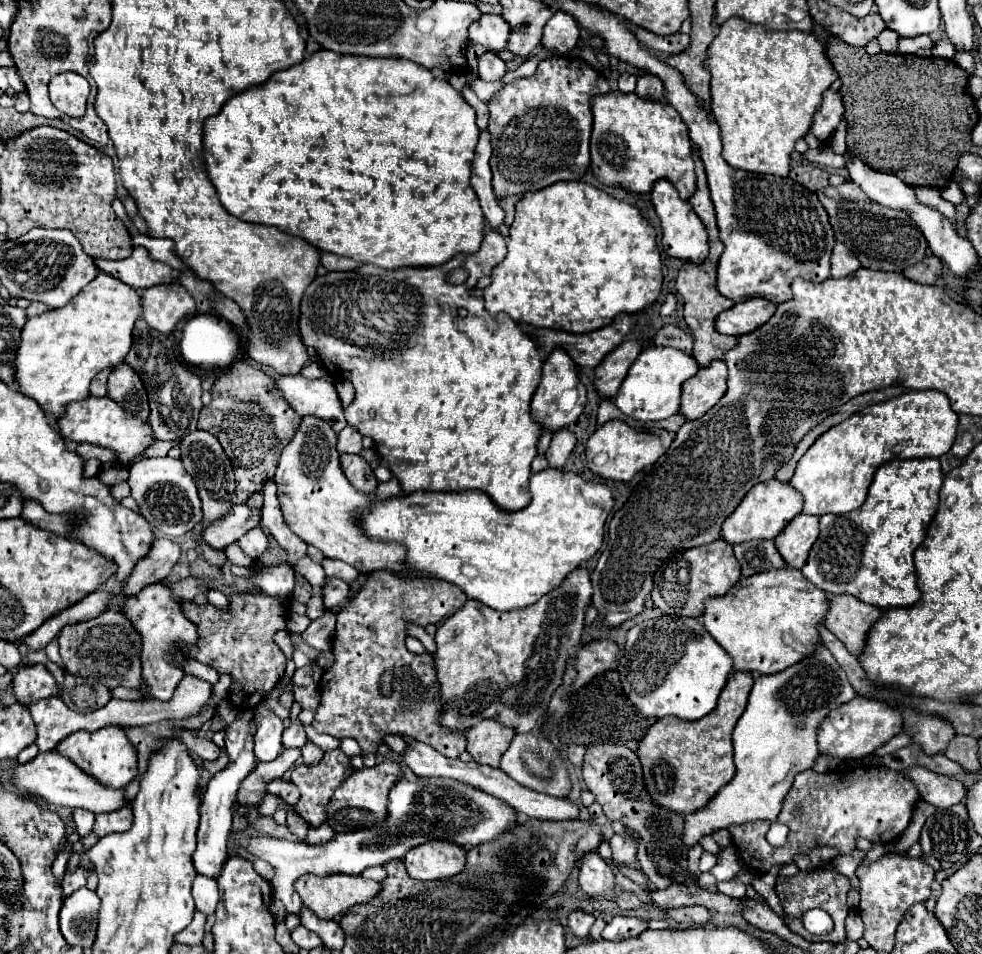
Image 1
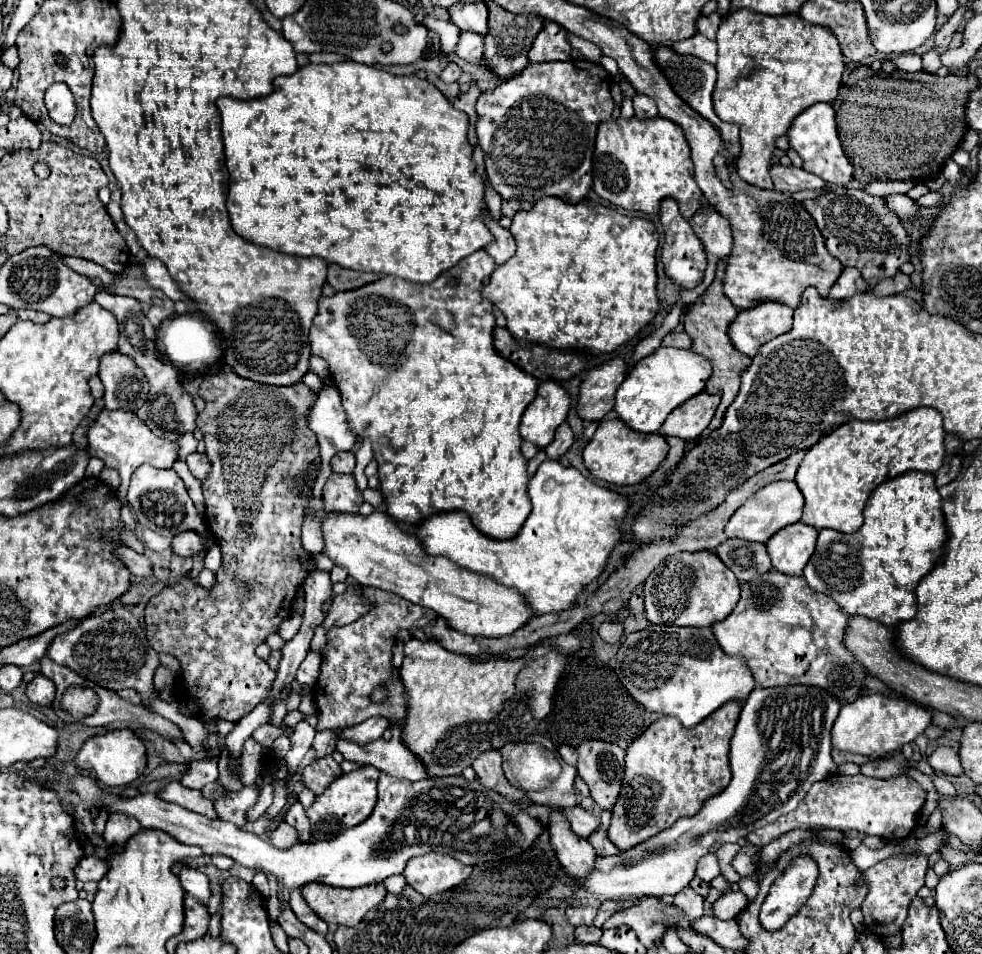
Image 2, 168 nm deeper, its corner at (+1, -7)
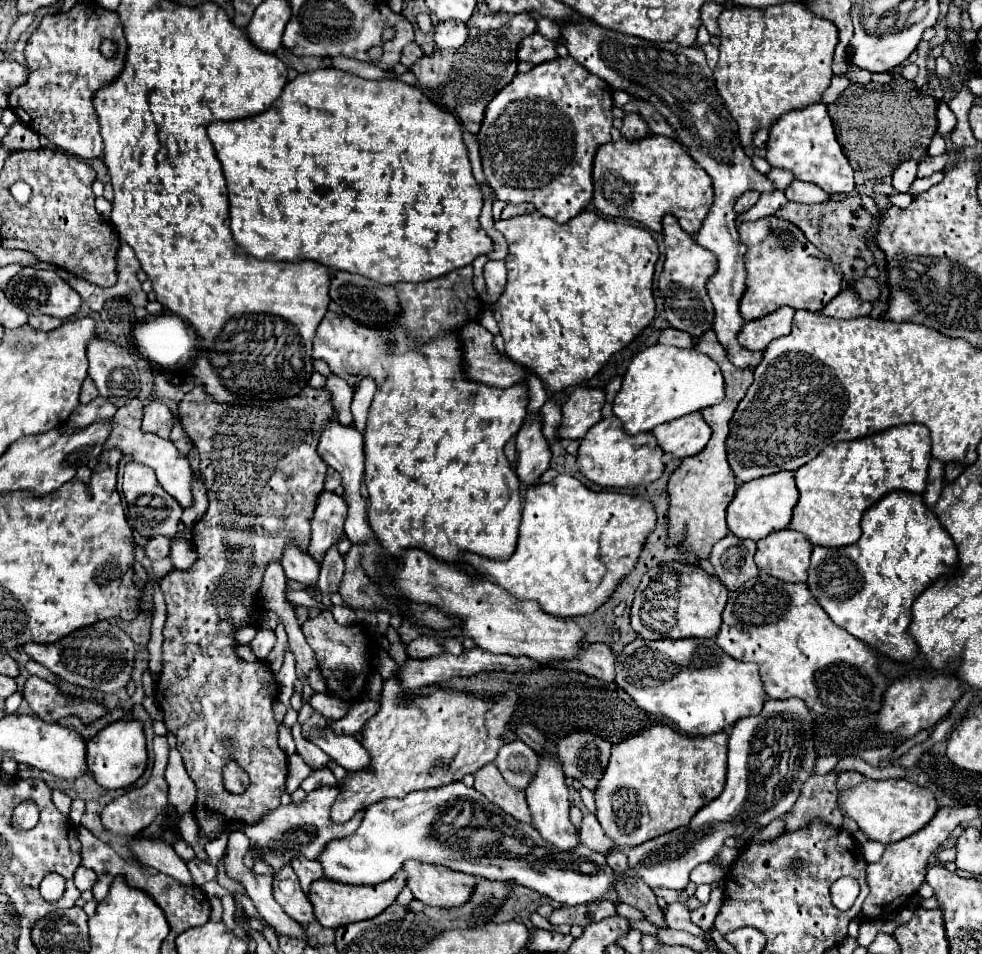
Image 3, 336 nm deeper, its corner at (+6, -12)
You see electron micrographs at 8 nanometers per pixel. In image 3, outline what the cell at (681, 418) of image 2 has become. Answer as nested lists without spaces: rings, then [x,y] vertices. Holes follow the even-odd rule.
[[[688,414],[688,418],[660,424],[652,432],[664,452],[682,460],[700,454],[708,444],[712,430],[704,422],[702,414]]]

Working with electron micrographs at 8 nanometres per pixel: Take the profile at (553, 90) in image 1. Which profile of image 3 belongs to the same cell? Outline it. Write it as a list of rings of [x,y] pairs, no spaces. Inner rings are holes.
[[[570,56],[554,58],[526,74],[516,74],[488,104],[478,134],[482,168],[498,200],[510,204],[530,202],[538,212],[558,224],[572,220],[592,200],[594,154],[602,144],[610,142],[612,120],[612,88]]]

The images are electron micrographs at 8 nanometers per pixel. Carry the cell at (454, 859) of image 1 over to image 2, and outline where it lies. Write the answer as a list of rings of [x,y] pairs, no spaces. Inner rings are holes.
[[[427,853],[413,857],[403,871],[407,883],[425,897],[433,893],[443,893],[451,887],[457,887],[471,873],[469,865],[463,865],[455,857],[441,853]]]

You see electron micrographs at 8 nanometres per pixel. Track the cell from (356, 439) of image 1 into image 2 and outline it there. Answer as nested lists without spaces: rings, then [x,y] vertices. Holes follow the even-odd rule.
[[[337,453],[331,459],[331,467],[335,473],[353,473],[355,469],[355,453]]]

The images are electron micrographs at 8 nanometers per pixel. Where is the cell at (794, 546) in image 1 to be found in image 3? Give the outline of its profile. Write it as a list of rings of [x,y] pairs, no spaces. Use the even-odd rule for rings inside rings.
[[[784,528],[768,534],[758,542],[756,566],[768,576],[784,582],[806,582],[812,544],[804,534]]]

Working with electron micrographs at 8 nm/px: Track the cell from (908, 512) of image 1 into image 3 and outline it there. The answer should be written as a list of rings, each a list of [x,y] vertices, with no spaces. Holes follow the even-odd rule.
[[[892,492],[884,496],[874,508],[864,512],[862,536],[856,544],[844,548],[822,548],[814,546],[812,562],[808,572],[808,586],[822,608],[828,612],[832,622],[858,640],[866,642],[878,654],[904,664],[914,664],[918,658],[918,644],[914,642],[908,626],[912,622],[912,602],[930,588],[940,576],[956,574],[958,550],[950,534],[940,526],[938,518],[918,494]]]

